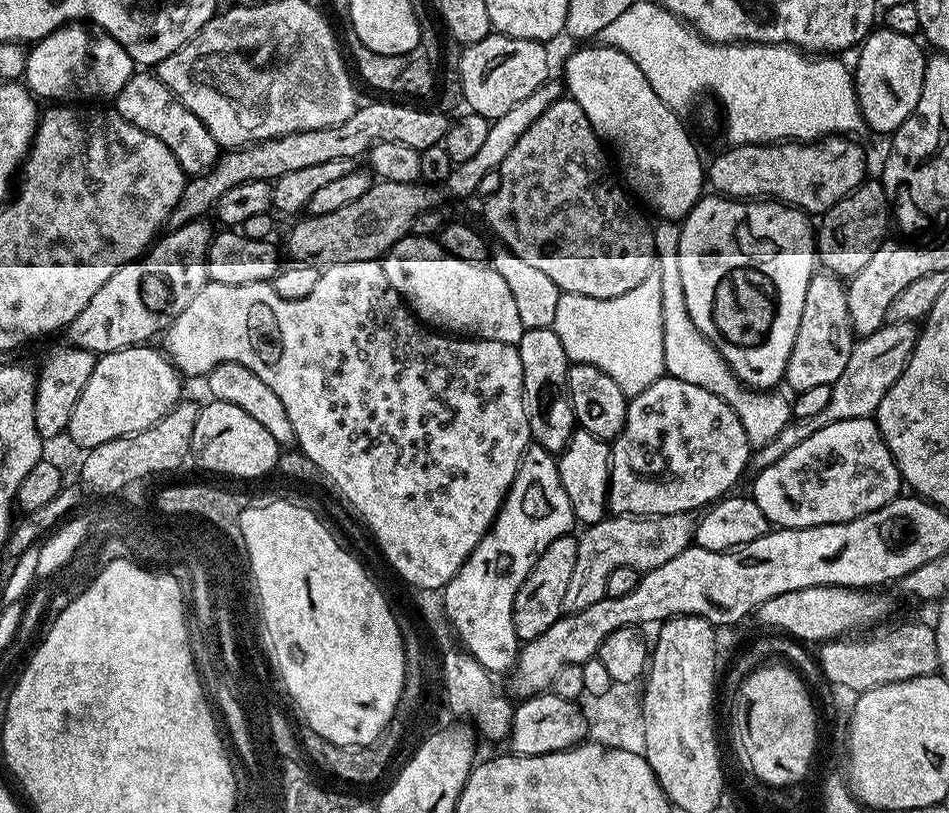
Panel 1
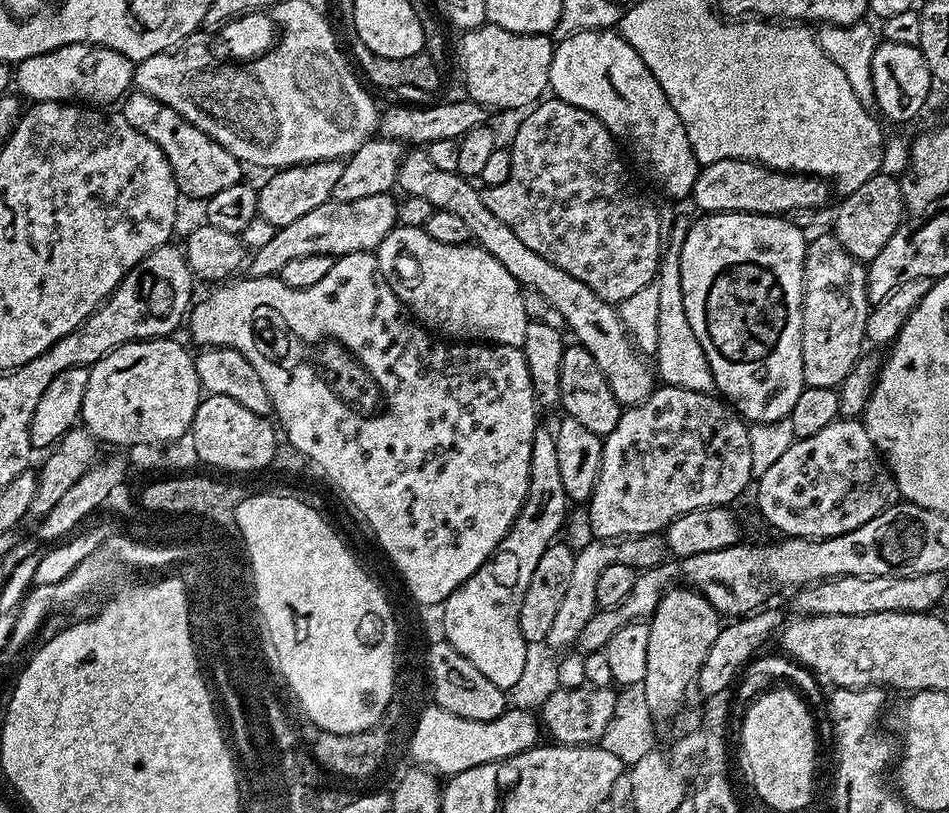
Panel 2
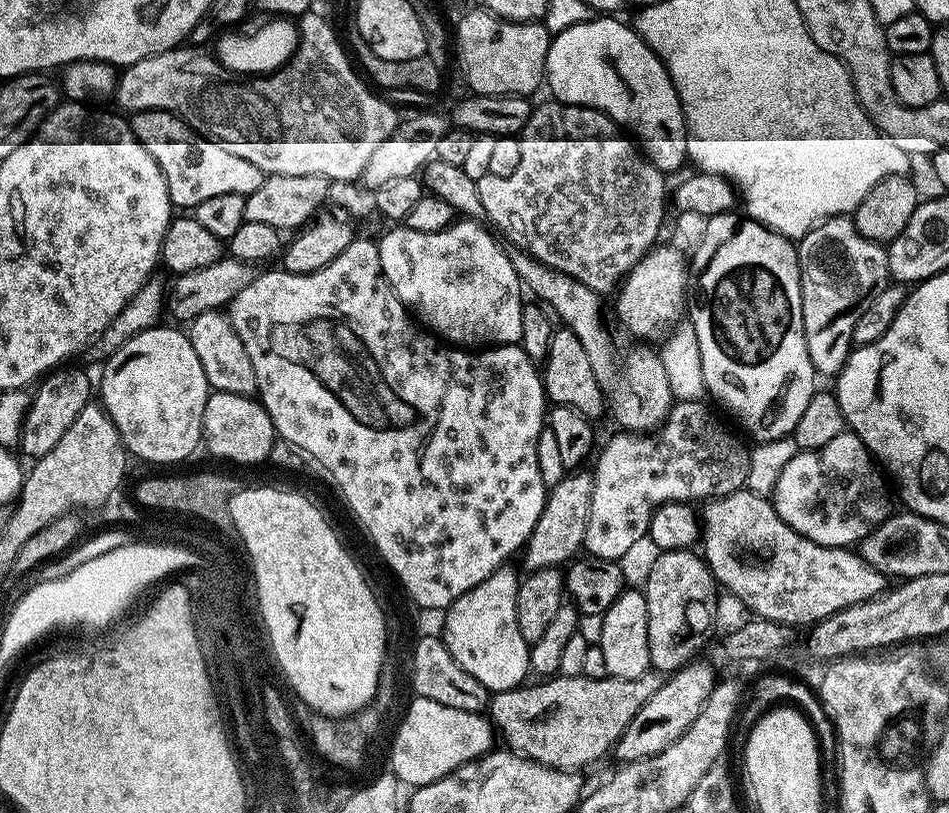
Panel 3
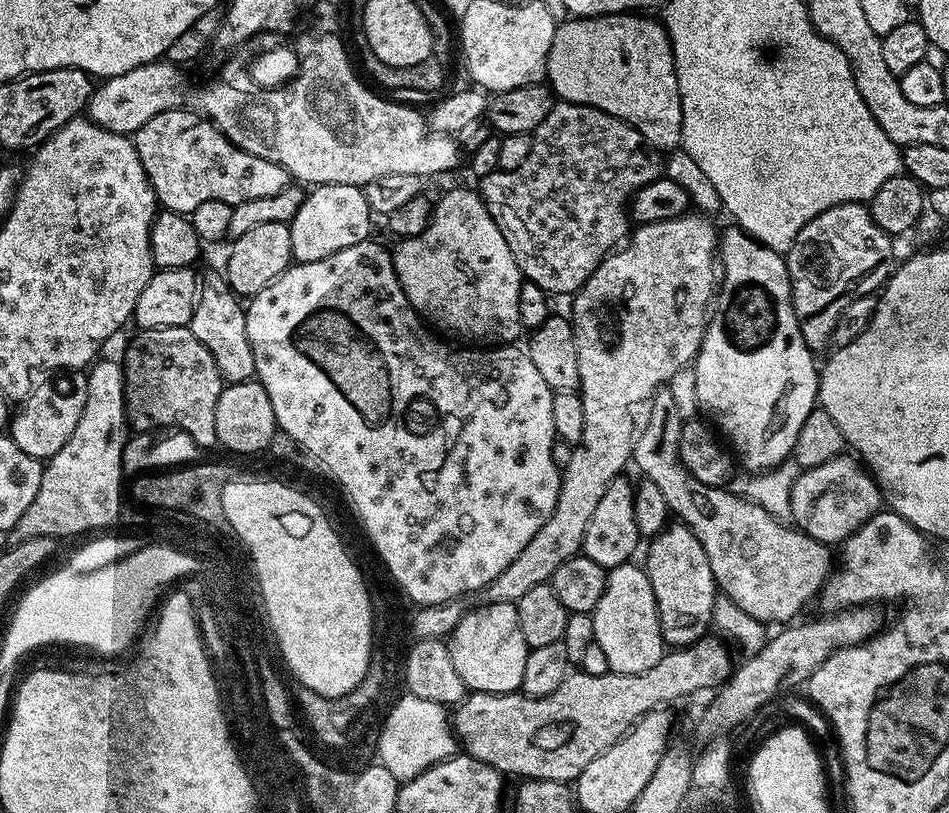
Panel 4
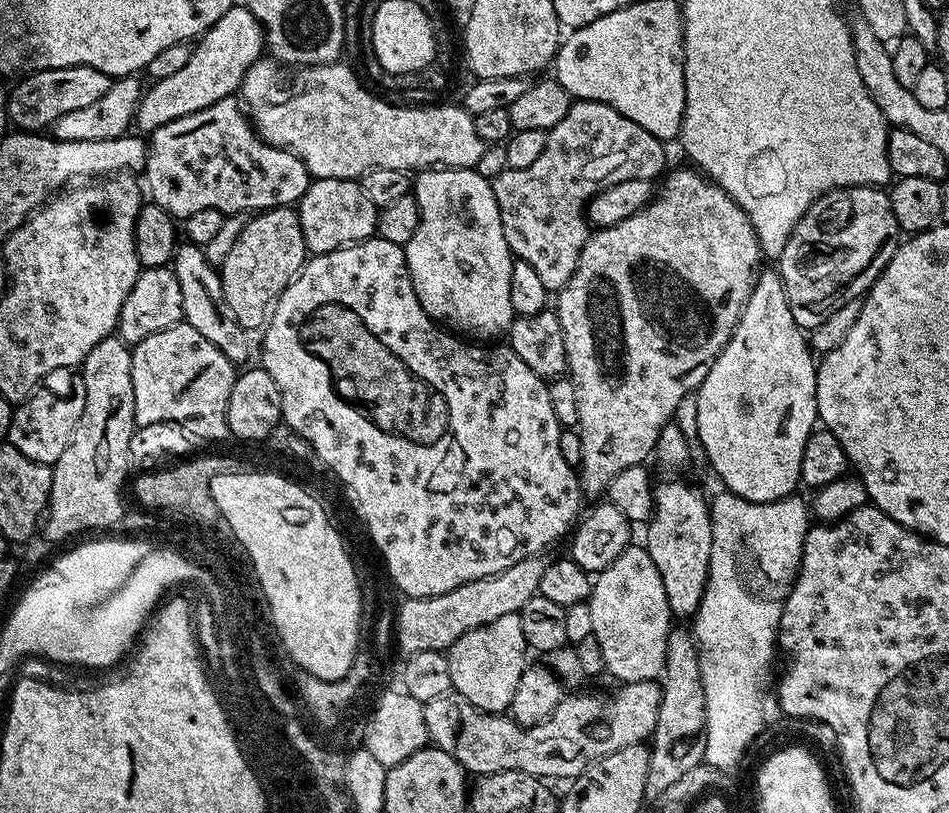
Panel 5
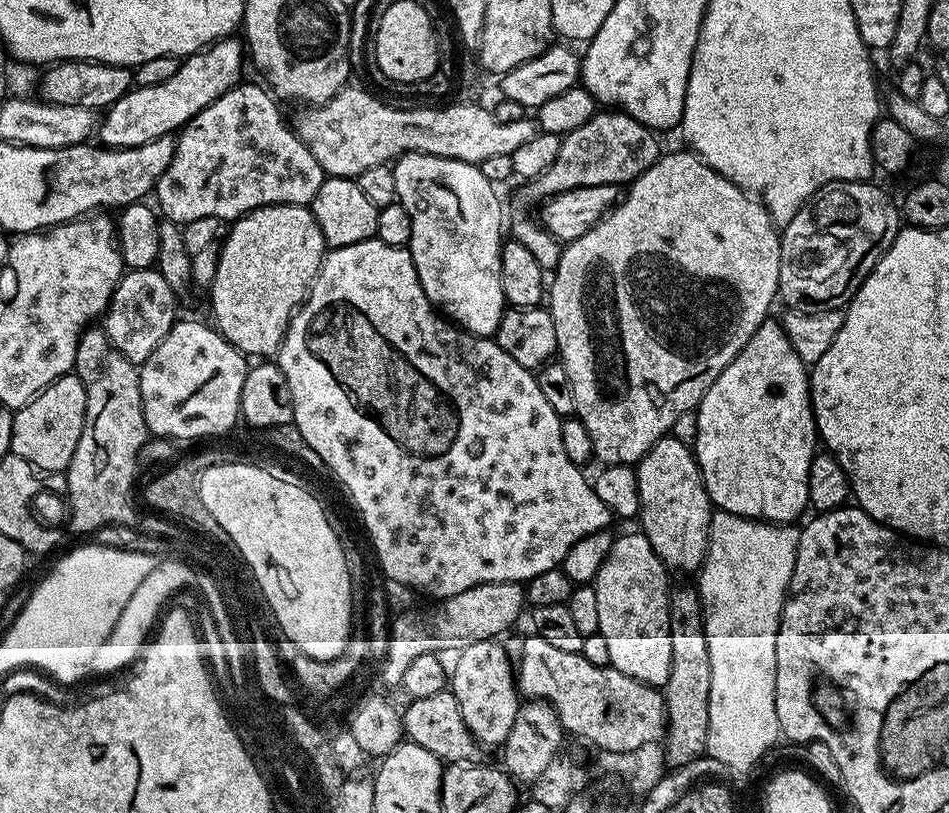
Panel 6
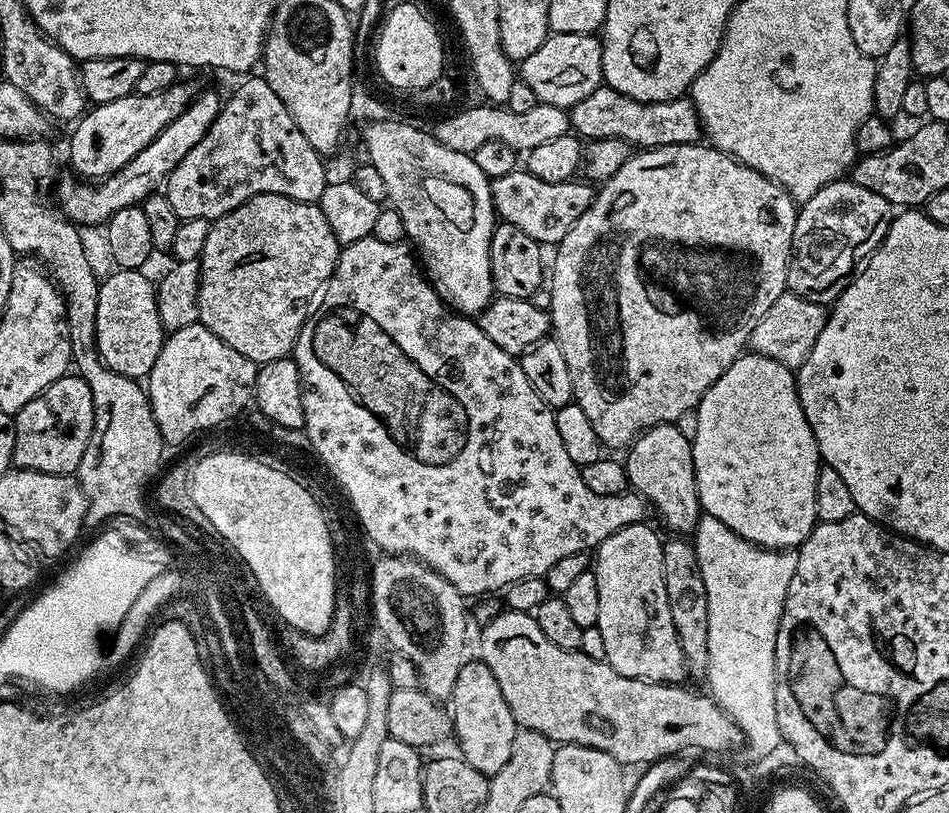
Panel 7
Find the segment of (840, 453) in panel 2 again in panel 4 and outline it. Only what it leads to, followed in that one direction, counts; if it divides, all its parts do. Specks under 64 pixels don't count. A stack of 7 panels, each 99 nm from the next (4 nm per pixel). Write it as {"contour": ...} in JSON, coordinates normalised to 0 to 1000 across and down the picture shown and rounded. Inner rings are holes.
{"contour":[[[896,558],[880,561],[864,574],[844,579],[834,605],[834,638],[838,646],[860,665],[874,672],[888,668],[930,622],[930,606],[918,582]]]}

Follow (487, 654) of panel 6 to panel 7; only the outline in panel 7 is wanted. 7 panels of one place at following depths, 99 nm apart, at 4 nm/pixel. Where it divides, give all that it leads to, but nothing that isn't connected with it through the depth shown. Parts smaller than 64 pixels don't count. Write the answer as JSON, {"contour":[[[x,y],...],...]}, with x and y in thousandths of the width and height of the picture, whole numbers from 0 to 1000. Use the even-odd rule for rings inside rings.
{"contour":[[[494,811],[487,824],[483,824],[483,839],[478,839],[474,857],[474,879],[478,910],[485,914],[483,925],[487,934],[509,954],[516,957],[525,952],[537,934],[546,892],[542,878],[537,878],[537,868],[533,868],[533,859],[529,859],[529,847],[525,845],[521,829],[516,829],[516,819],[512,819],[509,812]]]}

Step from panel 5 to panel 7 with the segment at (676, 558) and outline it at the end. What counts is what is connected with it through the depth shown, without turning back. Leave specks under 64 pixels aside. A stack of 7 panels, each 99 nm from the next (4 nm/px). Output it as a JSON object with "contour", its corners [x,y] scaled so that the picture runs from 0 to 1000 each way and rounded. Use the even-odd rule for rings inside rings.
{"contour":[[[694,522],[675,531],[666,542],[655,569],[662,584],[663,601],[674,606],[683,617],[683,624],[708,657],[732,656],[740,626],[729,562],[729,542],[724,541],[712,522]]]}

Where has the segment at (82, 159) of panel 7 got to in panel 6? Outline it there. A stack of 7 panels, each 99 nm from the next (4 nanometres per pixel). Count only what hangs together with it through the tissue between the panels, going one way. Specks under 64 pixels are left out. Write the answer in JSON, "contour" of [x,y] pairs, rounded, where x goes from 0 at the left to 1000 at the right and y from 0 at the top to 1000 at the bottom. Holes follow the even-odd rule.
{"contour":[[[229,49],[227,54],[193,70],[188,86],[183,86],[183,91],[180,96],[175,96],[175,101],[166,101],[166,106],[140,107],[138,113],[124,121],[124,125],[115,130],[104,149],[104,176],[112,182],[140,182],[162,170],[189,164],[199,148],[217,135],[217,130],[254,102],[253,87],[257,84],[257,74],[259,79],[259,59],[250,49]]]}

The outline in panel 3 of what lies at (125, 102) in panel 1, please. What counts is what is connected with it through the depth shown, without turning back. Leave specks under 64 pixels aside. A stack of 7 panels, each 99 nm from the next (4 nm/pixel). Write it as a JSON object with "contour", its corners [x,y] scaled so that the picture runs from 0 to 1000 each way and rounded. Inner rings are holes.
{"contour":[[[140,138],[137,154],[143,172],[150,175],[158,194],[166,199],[175,219],[179,244],[187,257],[205,258],[209,248],[217,248],[217,244],[227,244],[229,239],[246,236],[252,241],[262,241],[272,234],[272,229],[276,229],[280,214],[268,204],[268,199],[259,199],[259,194],[242,189],[235,177],[218,172],[183,138]]]}

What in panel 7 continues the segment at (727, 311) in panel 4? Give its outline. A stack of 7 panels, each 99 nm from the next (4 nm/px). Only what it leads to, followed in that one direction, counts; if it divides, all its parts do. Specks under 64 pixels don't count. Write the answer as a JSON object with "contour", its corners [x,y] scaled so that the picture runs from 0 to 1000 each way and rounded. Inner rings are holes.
{"contour":[[[781,435],[744,480],[732,502],[736,534],[729,542],[731,583],[738,624],[745,633],[765,642],[773,657],[801,674],[839,677],[860,648],[858,593],[866,574],[864,555],[839,478],[839,458],[816,440]]]}

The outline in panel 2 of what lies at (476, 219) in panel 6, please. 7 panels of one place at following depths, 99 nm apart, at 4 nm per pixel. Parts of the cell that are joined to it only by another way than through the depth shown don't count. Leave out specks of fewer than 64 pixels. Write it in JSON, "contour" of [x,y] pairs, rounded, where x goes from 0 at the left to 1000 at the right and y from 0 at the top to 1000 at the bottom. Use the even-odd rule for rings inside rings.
{"contour":[[[418,278],[411,288],[407,288],[407,293],[403,293],[395,311],[411,357],[415,357],[421,373],[452,408],[476,421],[509,421],[515,426],[532,423],[551,429],[558,389],[552,375],[550,351],[511,305],[497,298],[469,303],[467,298],[457,298],[457,293],[453,293],[453,288],[449,288],[446,280]]]}

